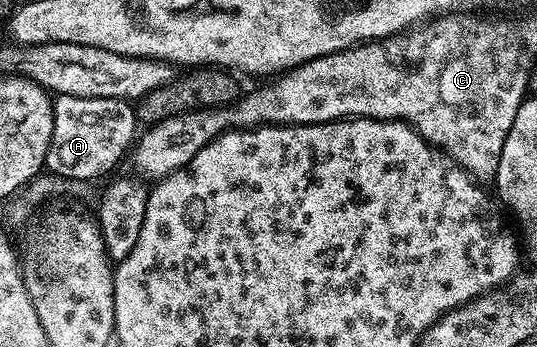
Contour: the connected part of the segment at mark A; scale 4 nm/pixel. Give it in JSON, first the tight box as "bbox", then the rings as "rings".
{"bbox":[45,95,135,180],"rings":[[[58,95],[53,104],[52,139],[46,154],[45,170],[63,180],[109,176],[109,171],[121,161],[125,151],[127,154],[131,150],[135,142],[135,108],[125,99],[112,97]]]}

